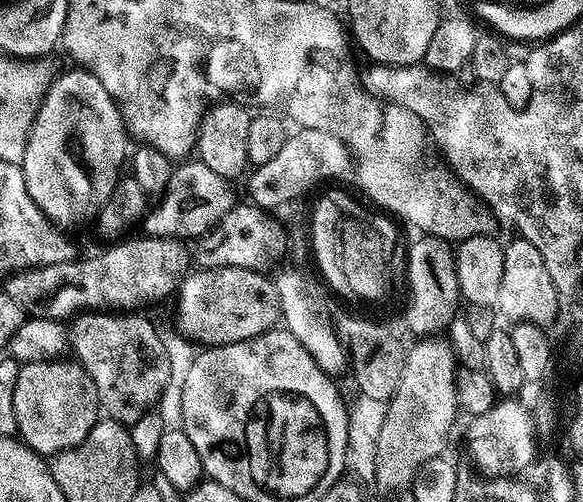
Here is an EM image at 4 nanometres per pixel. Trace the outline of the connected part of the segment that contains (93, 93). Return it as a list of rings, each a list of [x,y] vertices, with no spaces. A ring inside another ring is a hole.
[[[72,68],[66,74],[61,74],[52,79],[49,83],[49,91],[45,93],[45,99],[41,101],[41,107],[39,112],[35,116],[35,120],[31,124],[31,132],[27,136],[27,152],[23,152],[23,160],[19,163],[23,176],[25,177],[25,183],[29,189],[29,195],[35,200],[35,204],[44,214],[49,217],[54,224],[61,228],[70,228],[69,226],[77,226],[80,222],[96,219],[97,215],[101,213],[103,204],[107,204],[107,200],[115,192],[117,183],[122,177],[123,171],[121,171],[121,165],[126,165],[127,159],[131,154],[131,145],[129,146],[129,138],[131,139],[130,131],[127,129],[125,120],[121,116],[121,107],[113,99],[112,94],[109,94],[108,88],[106,88],[101,81],[99,75],[93,73],[86,68]]]

